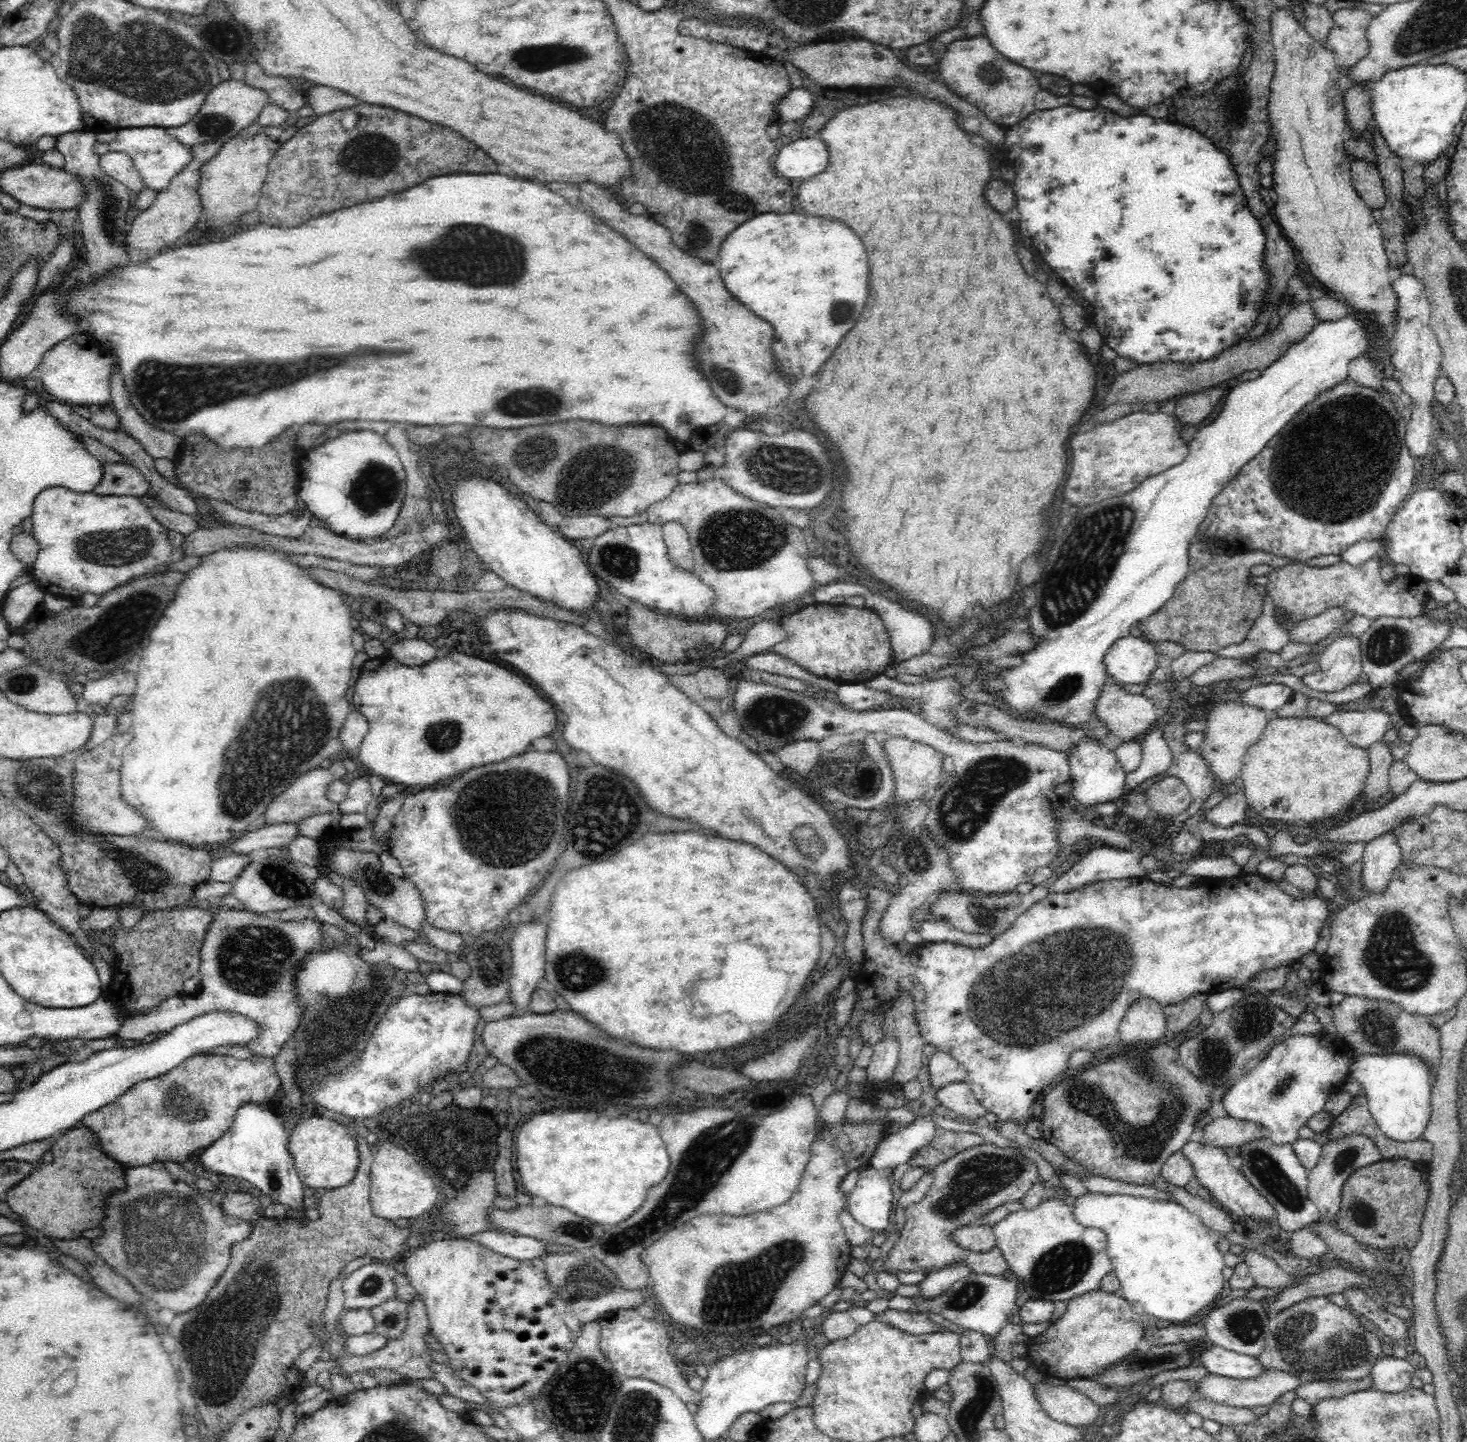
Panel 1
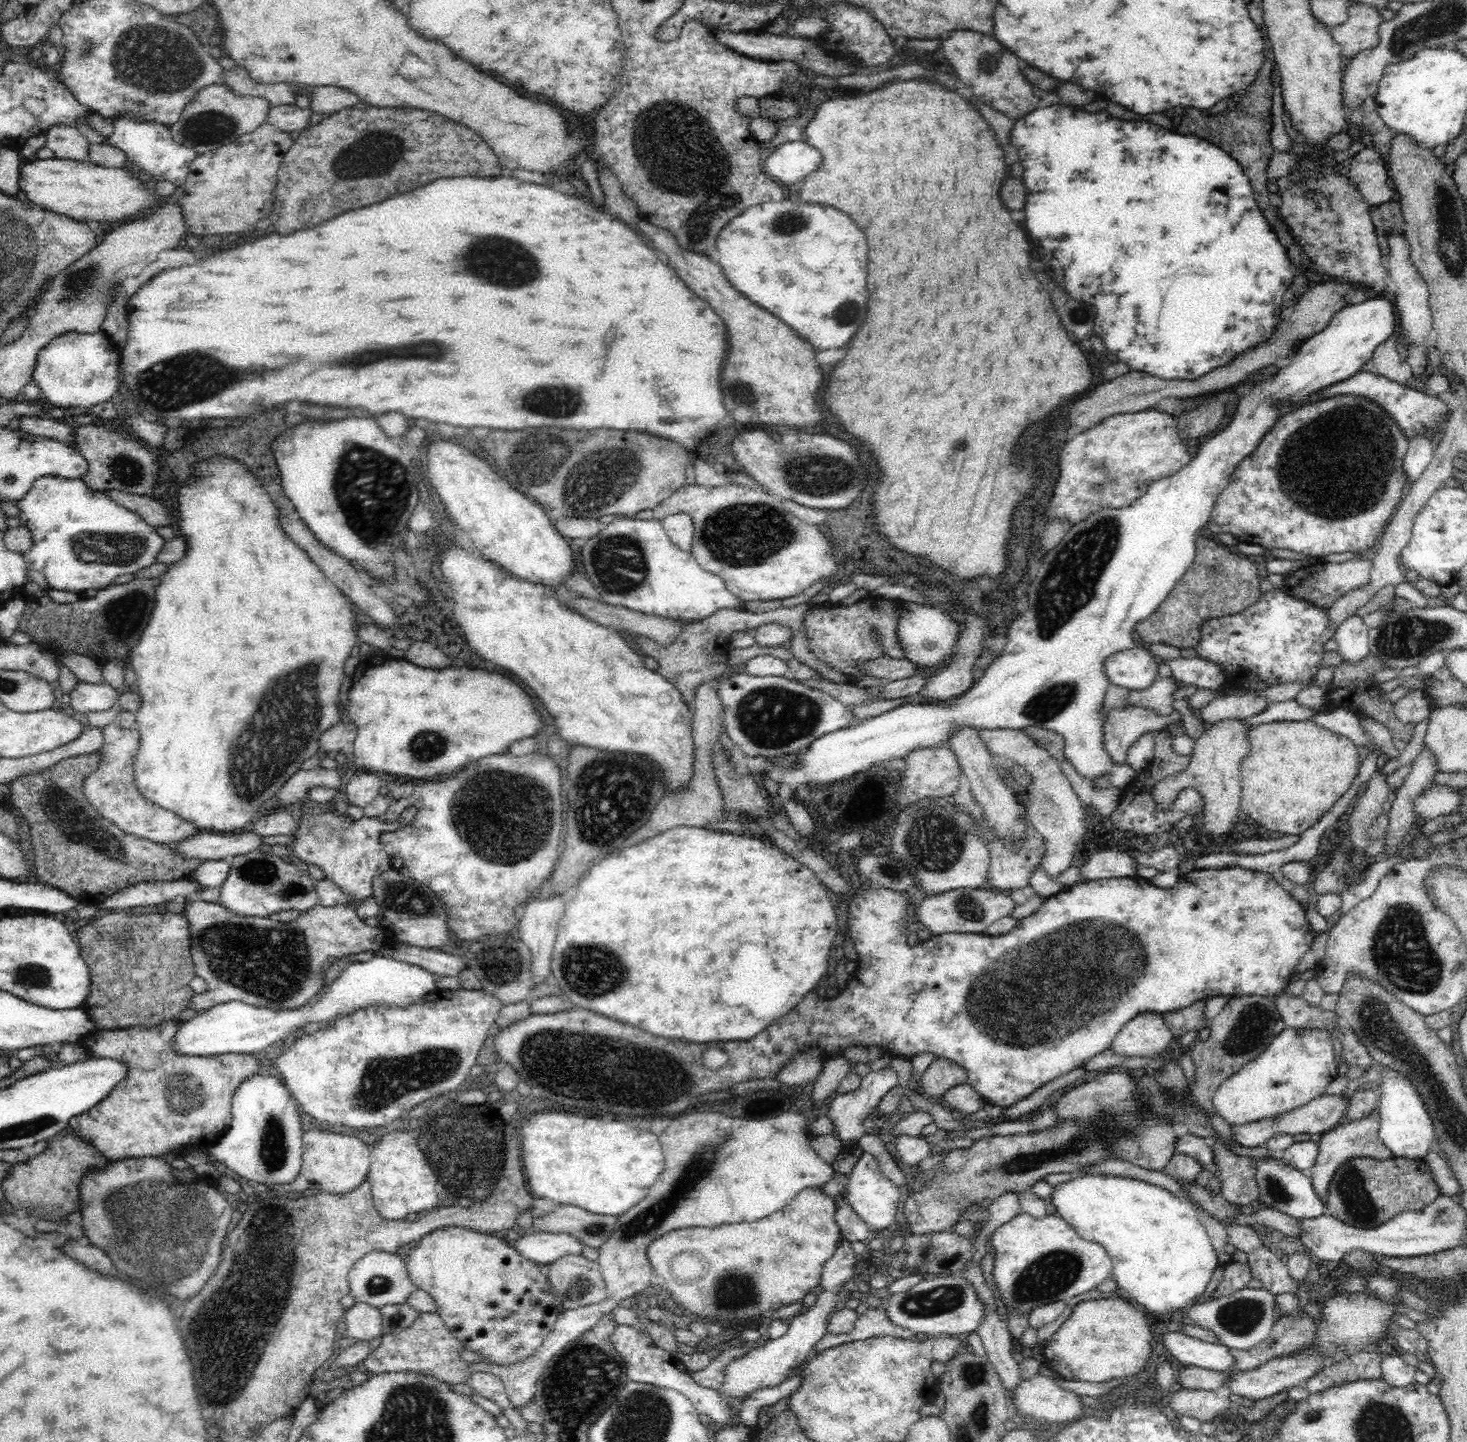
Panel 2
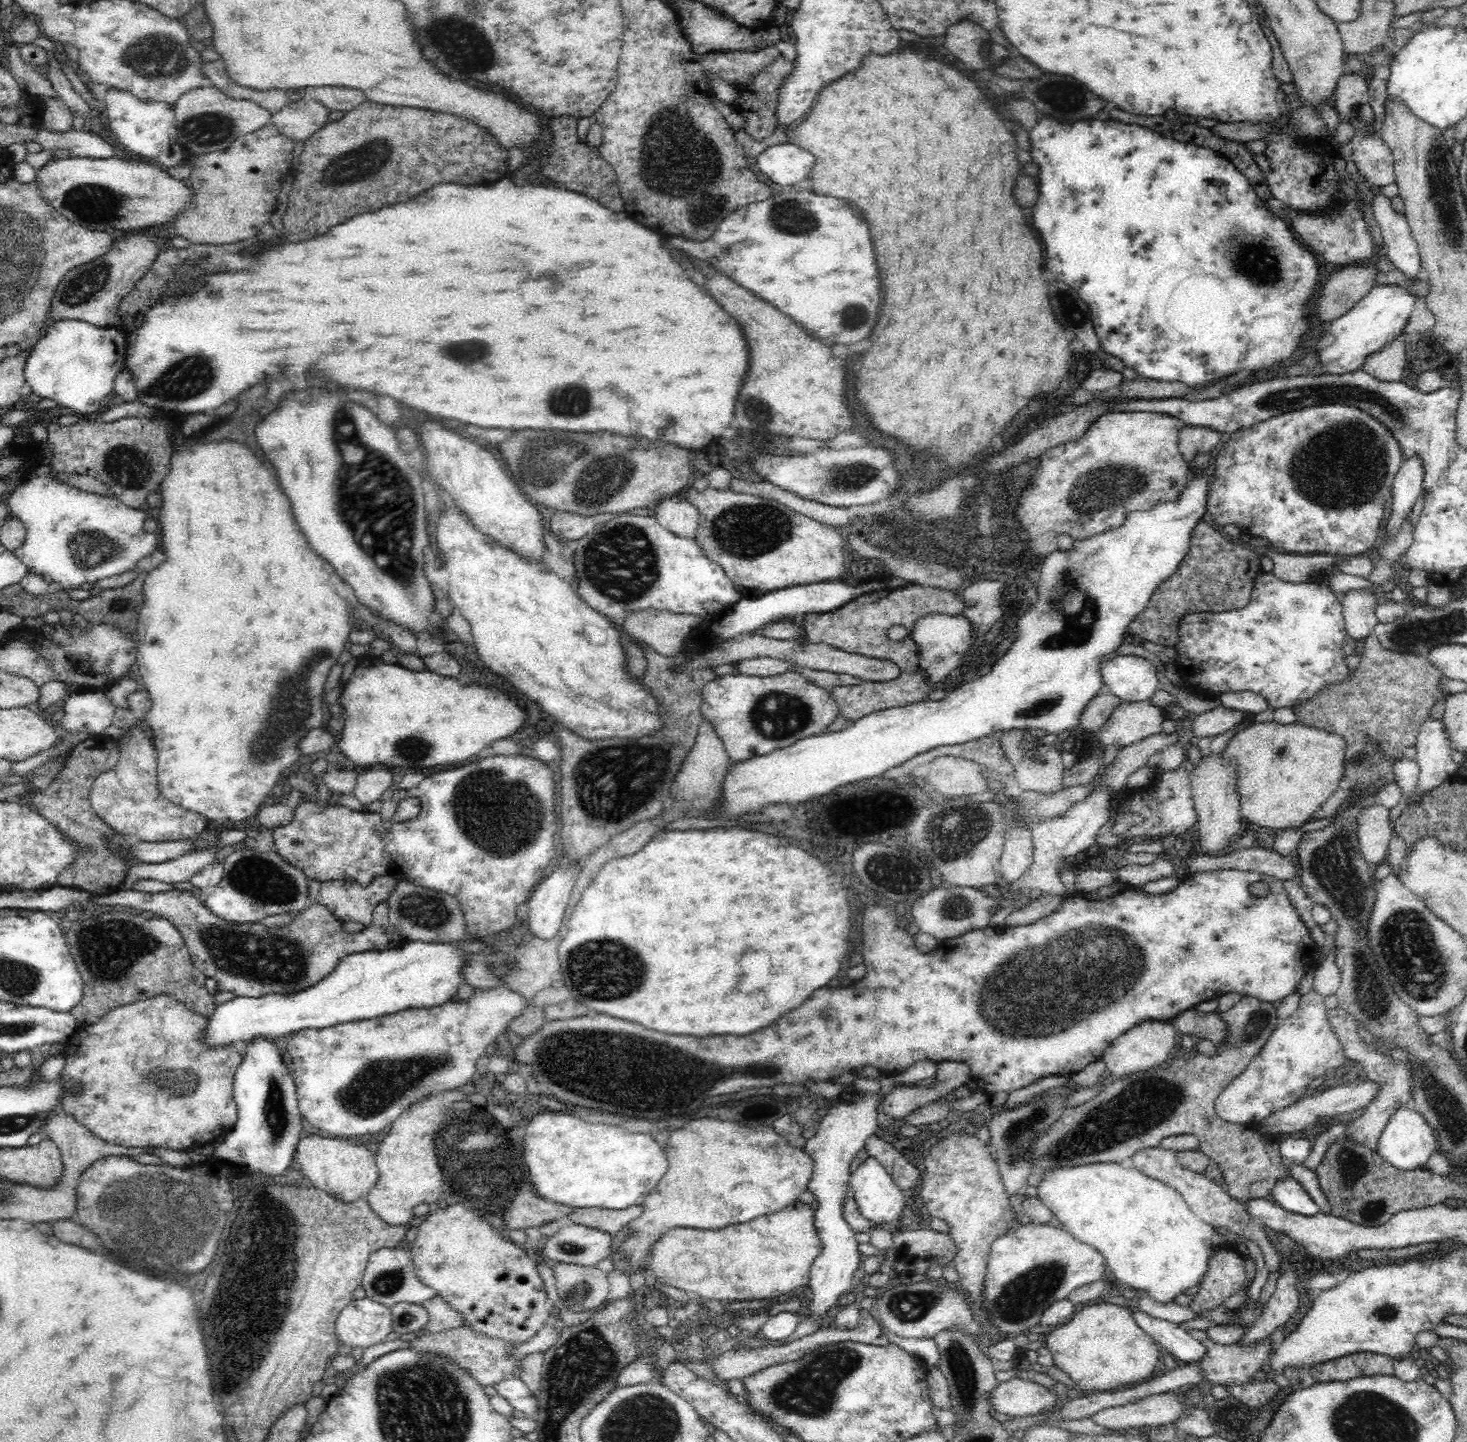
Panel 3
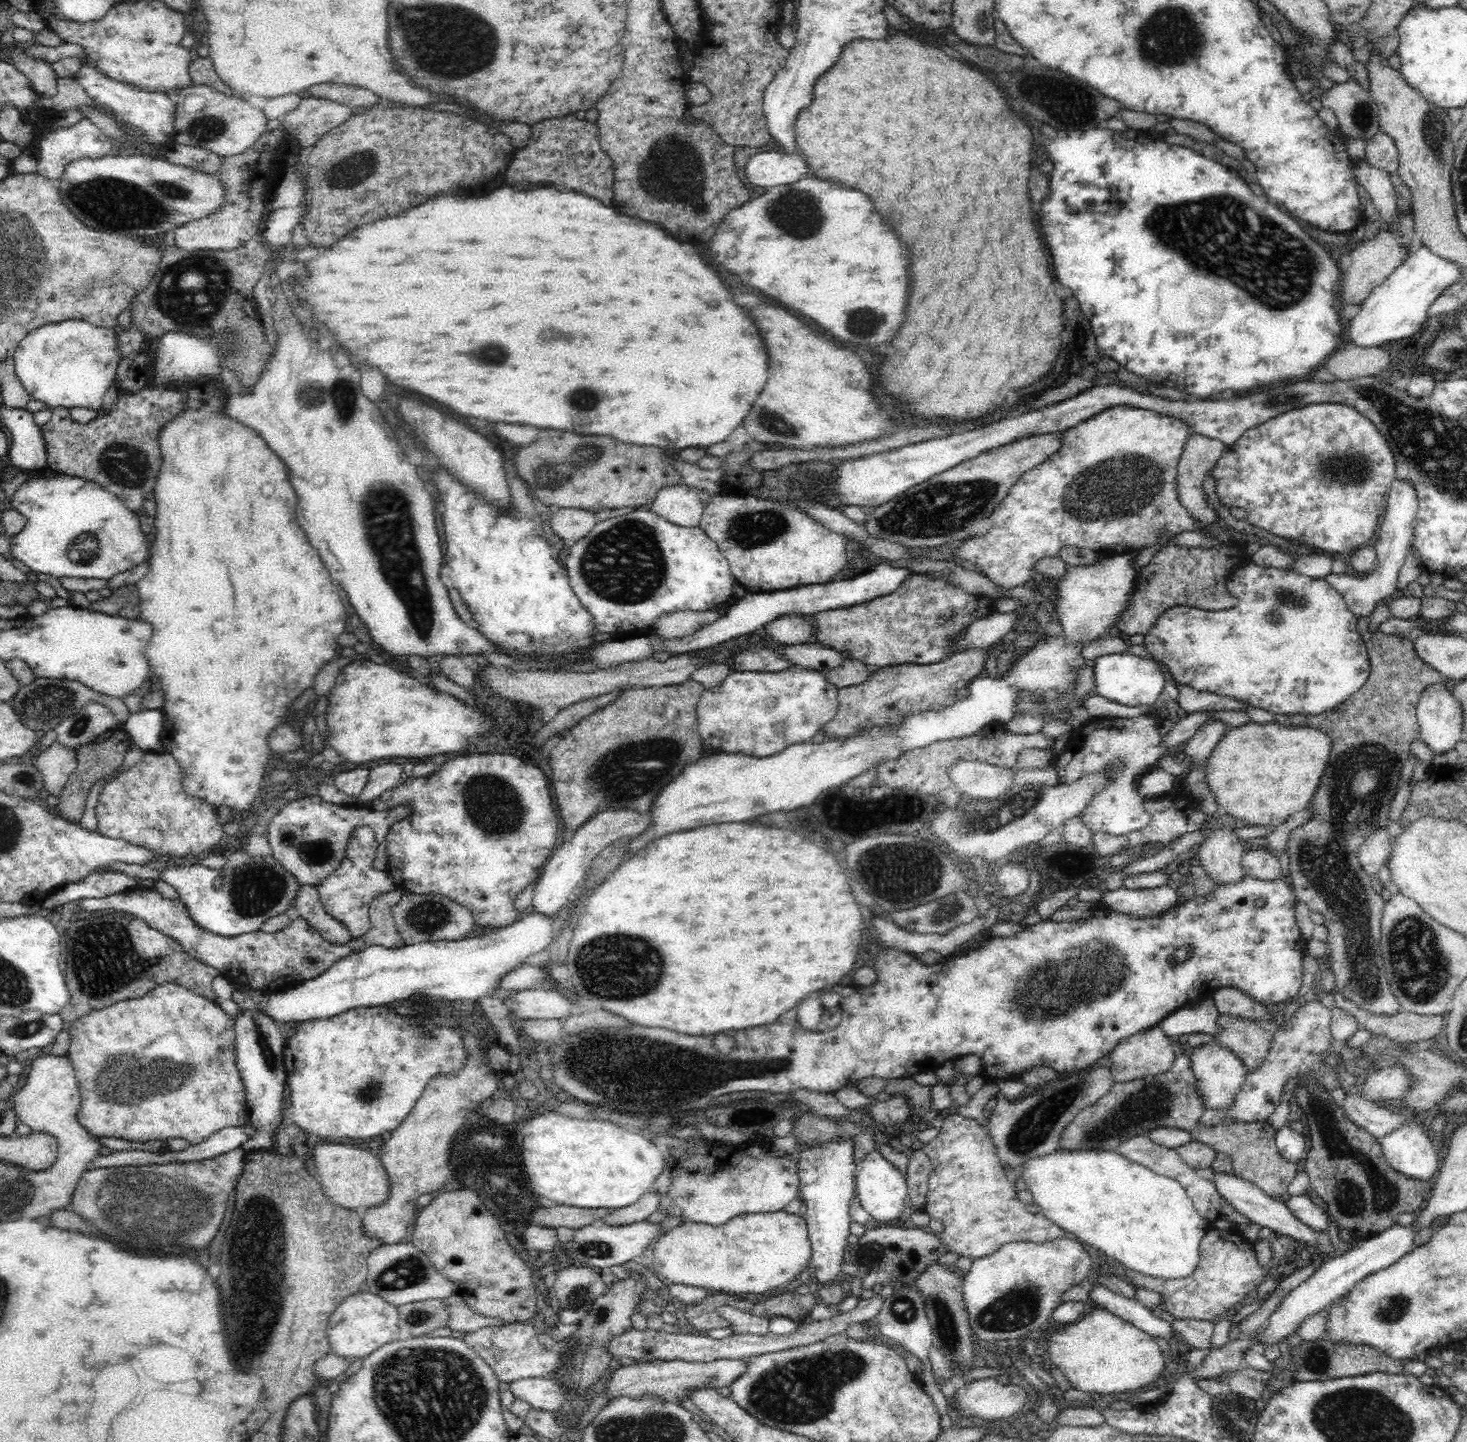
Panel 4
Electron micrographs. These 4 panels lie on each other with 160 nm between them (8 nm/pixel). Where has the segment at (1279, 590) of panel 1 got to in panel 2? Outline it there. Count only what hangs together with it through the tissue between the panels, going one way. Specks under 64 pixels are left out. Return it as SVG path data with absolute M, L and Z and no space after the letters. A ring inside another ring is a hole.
M1370 556L1350 559L1340 563L1314 562L1289 573L1285 579L1285 585L1280 589L1283 589L1290 597L1311 602L1317 608L1328 609L1335 600L1346 594L1348 590L1354 590L1358 586L1368 584L1371 568Z

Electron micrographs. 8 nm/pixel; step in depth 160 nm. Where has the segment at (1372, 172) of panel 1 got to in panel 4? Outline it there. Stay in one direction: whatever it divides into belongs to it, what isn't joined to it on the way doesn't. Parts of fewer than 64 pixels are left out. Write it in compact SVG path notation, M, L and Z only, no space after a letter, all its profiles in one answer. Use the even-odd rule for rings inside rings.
M1379 130L1365 146L1365 160L1372 166L1385 170L1386 173L1394 173L1399 167L1399 150L1392 137Z

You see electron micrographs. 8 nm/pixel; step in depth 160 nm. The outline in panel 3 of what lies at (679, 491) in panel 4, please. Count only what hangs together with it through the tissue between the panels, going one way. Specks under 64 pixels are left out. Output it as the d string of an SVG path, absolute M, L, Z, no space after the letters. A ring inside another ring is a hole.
M683 495L667 497L651 510L662 527L682 538L695 538L699 526L699 512Z

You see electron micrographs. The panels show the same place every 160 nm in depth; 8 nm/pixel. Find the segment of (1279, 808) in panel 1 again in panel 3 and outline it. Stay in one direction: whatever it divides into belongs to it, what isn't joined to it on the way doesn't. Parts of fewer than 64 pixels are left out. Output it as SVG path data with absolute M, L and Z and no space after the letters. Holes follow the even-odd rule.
M1252 722L1228 740L1224 758L1233 759L1238 770L1236 790L1239 793L1240 814L1252 824L1264 828L1290 828L1310 820L1312 813L1338 788L1343 778L1344 748L1342 736L1306 726L1302 723Z

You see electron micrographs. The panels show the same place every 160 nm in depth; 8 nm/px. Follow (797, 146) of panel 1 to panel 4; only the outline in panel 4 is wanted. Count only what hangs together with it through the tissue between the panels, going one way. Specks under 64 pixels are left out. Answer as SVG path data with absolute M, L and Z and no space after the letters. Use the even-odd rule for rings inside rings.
M760 149L748 158L744 170L748 184L760 189L770 189L799 181L808 173L809 167L804 156L798 153Z

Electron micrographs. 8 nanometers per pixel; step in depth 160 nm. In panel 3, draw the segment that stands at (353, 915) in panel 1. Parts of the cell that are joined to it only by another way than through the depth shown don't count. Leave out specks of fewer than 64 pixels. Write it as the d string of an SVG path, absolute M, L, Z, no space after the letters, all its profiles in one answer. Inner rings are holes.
M416 797L404 798L390 821L384 820L378 812L367 810L352 811L343 805L317 805L311 801L304 801L294 810L294 816L284 826L274 826L271 829L276 853L290 865L295 866L308 880L317 882L337 879L354 879L360 885L368 885L373 876L386 875L391 867L391 858L385 852L384 835L394 823L404 822L416 818L421 809L420 799ZM171 889L167 892L149 894L136 890L118 890L110 894L91 894L90 900L94 904L104 904L103 909L117 909L125 907L129 911L137 911L156 918L168 919L179 930L189 951L193 965L203 972L207 978L214 978L219 990L234 992L236 996L258 998L272 993L292 994L306 990L310 986L326 978L335 969L341 958L348 954L365 951L393 950L402 946L403 939L393 925L389 923L390 906L387 901L379 902L372 912L372 922L359 933L347 934L343 930L344 922L336 918L326 906L319 904L308 906L290 924L282 928L268 928L262 923L233 923L217 918L203 902L199 900L198 893Z

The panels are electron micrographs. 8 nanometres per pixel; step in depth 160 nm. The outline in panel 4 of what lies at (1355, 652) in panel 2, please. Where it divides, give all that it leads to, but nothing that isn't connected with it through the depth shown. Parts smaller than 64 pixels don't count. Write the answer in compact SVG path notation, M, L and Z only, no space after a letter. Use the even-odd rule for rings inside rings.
M1395 479L1387 492L1385 510L1380 518L1380 527L1377 528L1376 536L1371 542L1377 552L1377 563L1373 573L1360 580L1350 575L1337 575L1332 572L1325 576L1324 579L1344 597L1348 608L1358 619L1368 616L1374 610L1376 602L1392 599L1399 594L1397 590L1398 575L1408 550L1411 548L1418 507L1416 489L1404 480Z

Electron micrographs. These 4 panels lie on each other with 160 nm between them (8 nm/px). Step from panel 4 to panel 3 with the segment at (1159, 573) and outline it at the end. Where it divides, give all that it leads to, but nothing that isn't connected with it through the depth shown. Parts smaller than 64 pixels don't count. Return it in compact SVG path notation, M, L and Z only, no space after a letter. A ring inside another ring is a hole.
M1182 427L1179 434L1179 452L1190 467L1200 454L1213 455L1213 451L1221 445L1221 434L1210 428ZM1200 519L1191 532L1191 542L1183 560L1176 566L1175 572L1166 581L1160 582L1151 594L1146 608L1136 614L1134 620L1128 624L1128 632L1143 640L1174 647L1179 641L1179 620L1184 614L1196 612L1224 612L1244 608L1249 602L1252 591L1252 582L1261 574L1260 556L1248 548L1237 546L1228 541L1218 530Z

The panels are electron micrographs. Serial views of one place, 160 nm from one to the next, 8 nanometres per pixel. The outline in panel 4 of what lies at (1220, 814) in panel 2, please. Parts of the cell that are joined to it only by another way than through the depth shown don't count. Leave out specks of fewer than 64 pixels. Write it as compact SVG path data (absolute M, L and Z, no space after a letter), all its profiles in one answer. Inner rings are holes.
M1214 828L1208 836L1208 840L1199 846L1199 861L1206 875L1217 884L1236 884L1238 880L1246 878L1246 871L1242 866L1244 846L1235 835L1234 828Z

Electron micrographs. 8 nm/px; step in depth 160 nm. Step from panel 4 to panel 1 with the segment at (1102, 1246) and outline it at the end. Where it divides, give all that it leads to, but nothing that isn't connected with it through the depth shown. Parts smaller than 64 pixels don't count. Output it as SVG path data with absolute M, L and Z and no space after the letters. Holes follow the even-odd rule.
M1090 1192L1076 1196L1072 1200L1075 1206L1075 1221L1083 1227L1100 1229L1107 1238L1107 1254L1113 1264L1114 1274L1120 1281L1124 1298L1129 1302L1138 1302L1146 1314L1172 1323L1188 1322L1195 1318L1198 1310L1213 1302L1220 1294L1224 1279L1222 1268L1223 1252L1217 1247L1217 1237L1212 1234L1198 1216L1174 1200L1142 1198L1129 1194L1098 1194Z

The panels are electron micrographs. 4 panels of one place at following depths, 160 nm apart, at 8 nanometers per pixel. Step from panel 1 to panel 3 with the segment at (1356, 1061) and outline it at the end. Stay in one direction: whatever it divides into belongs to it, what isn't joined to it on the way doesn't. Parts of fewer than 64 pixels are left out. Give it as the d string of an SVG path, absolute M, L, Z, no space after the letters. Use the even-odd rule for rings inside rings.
M1401 1104L1381 1132L1377 1152L1386 1163L1398 1170L1424 1169L1430 1156L1437 1150L1436 1140L1434 1130L1428 1121L1414 1107Z

